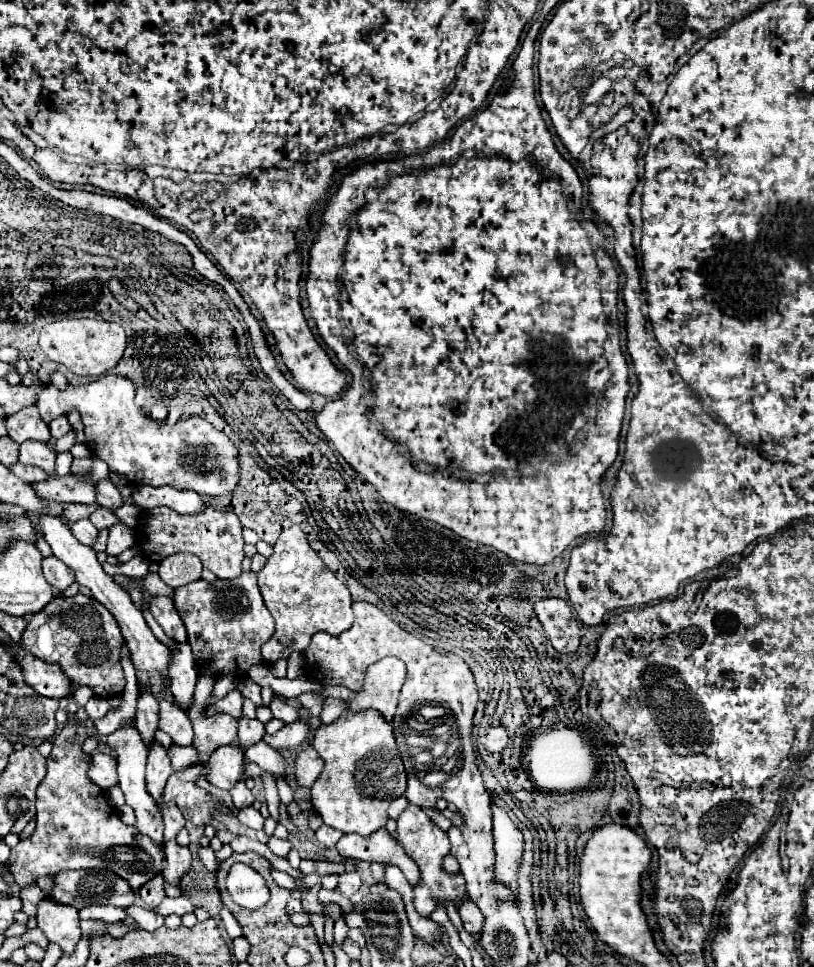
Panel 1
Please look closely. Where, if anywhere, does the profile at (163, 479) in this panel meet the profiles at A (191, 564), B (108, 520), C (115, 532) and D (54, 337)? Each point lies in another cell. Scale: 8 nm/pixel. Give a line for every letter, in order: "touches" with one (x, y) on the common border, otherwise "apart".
A: apart
B: apart
C: apart
D: touches (103, 374)

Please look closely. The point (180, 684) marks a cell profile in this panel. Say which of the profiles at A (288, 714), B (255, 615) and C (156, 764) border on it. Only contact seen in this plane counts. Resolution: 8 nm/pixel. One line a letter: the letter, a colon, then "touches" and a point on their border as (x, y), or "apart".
A: apart
B: touches (193, 656)
C: apart

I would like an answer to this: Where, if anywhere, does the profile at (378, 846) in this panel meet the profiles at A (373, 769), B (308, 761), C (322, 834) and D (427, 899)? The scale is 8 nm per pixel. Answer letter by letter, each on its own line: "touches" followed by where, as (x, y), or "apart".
A: touches (362, 835)
B: apart
C: touches (338, 840)
D: touches (410, 858)

